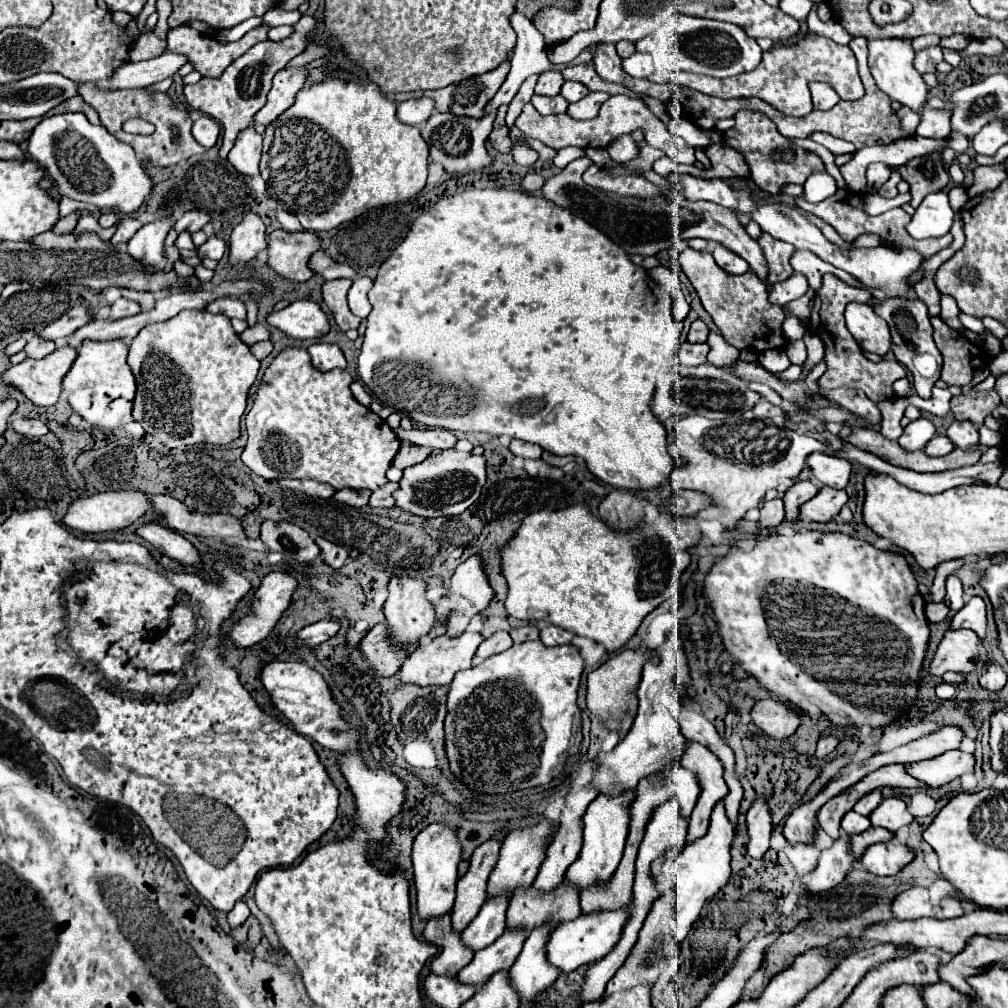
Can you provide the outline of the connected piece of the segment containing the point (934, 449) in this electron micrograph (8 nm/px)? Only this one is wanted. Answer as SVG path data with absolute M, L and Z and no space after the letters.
M935 436L927 446L925 446L925 454L929 456L945 456L953 450L953 442L947 436Z

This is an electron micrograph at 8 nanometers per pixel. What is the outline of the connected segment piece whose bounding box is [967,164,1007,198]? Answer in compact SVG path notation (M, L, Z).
M999 164L999 166L979 166L975 170L975 184L967 190L969 198L981 196L989 190L995 190L1005 178L1007 178L1007 174L1005 174L1003 164Z

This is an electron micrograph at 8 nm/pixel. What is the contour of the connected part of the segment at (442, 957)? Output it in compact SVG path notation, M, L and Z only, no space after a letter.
M449 914L437 920L429 920L423 930L423 938L425 942L439 948L439 954L431 960L429 968L437 976L455 976L473 958L473 952L461 944L461 936L451 930Z

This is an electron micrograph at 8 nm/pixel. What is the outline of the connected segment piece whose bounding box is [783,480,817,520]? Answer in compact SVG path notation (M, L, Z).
M801 480L801 482L795 482L787 494L783 496L785 500L785 518L787 520L797 520L799 518L799 506L807 500L811 500L813 496L817 494L817 486L811 482L811 480Z

